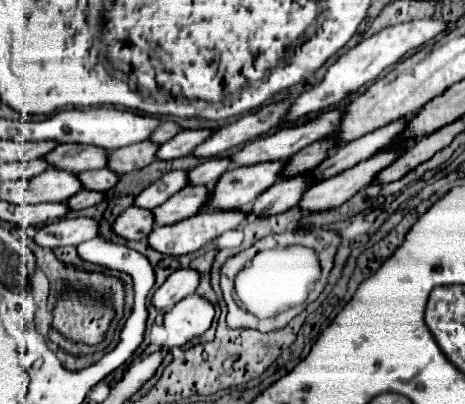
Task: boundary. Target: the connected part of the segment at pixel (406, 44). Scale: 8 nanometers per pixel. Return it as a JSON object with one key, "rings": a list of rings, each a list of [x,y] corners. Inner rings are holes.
{"rings":[[[423,18],[423,20],[413,20],[413,22],[403,22],[403,24],[395,24],[395,26],[389,26],[377,34],[373,34],[371,38],[359,42],[355,48],[351,48],[347,54],[343,54],[333,66],[329,66],[325,78],[321,84],[309,88],[307,92],[299,94],[299,98],[293,102],[293,108],[291,112],[287,114],[285,122],[293,122],[297,118],[303,118],[305,114],[311,114],[311,112],[321,112],[321,110],[327,110],[331,106],[337,106],[347,94],[359,90],[363,84],[367,82],[373,82],[377,80],[377,76],[393,66],[395,62],[399,62],[399,58],[405,54],[405,52],[411,52],[411,50],[417,50],[419,46],[423,46],[425,42],[433,40],[437,34],[443,34],[445,30],[449,28],[449,22],[445,20],[435,20],[435,18]]]}

